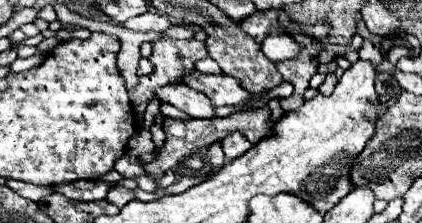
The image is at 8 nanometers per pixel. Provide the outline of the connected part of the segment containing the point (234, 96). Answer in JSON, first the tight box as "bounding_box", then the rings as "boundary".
{"bounding_box":[183,70,253,108],"boundary":[[[193,70],[191,74],[183,78],[183,84],[203,92],[215,108],[225,106],[225,104],[247,106],[249,100],[253,100],[253,94],[245,92],[245,88],[241,88],[241,84],[237,84],[237,80],[227,74],[213,76],[213,74],[201,74]]]}

